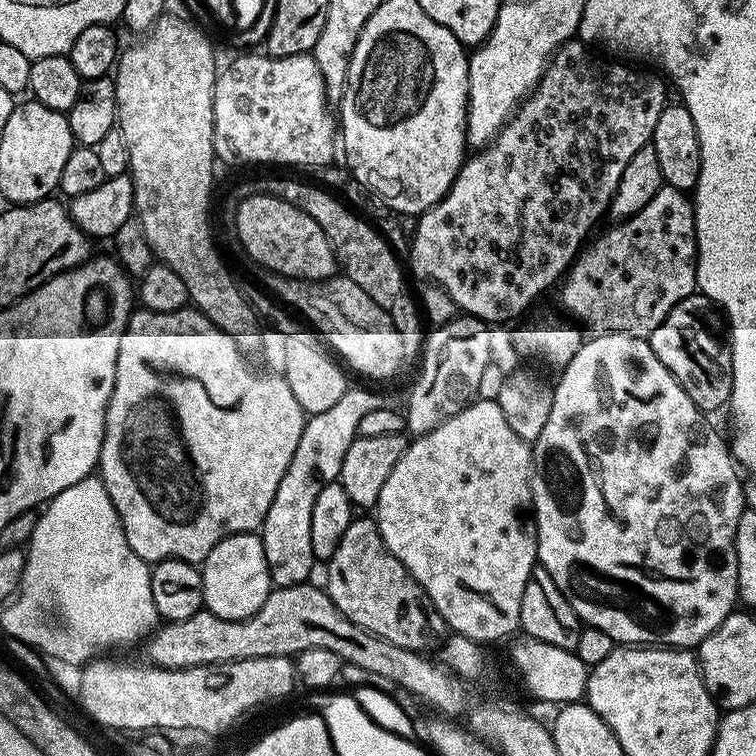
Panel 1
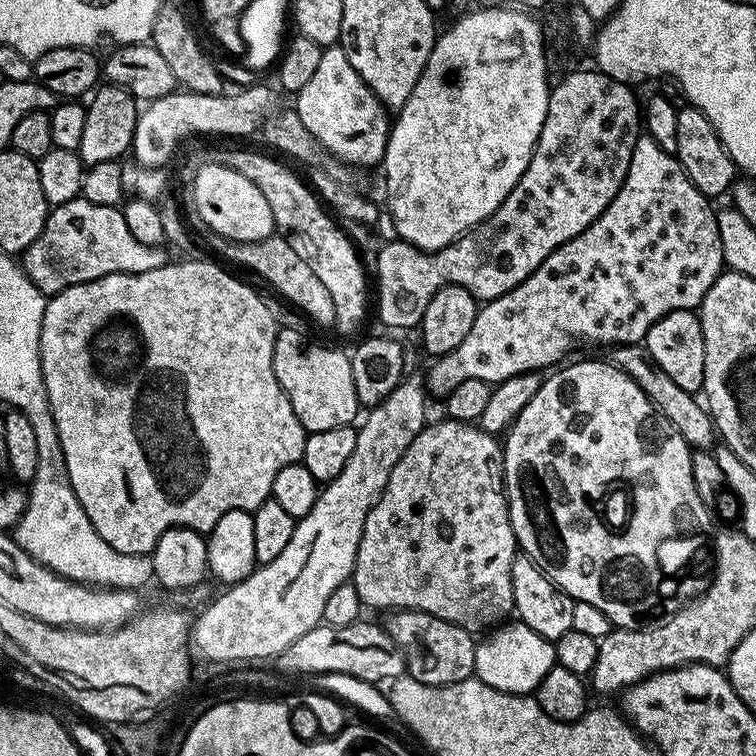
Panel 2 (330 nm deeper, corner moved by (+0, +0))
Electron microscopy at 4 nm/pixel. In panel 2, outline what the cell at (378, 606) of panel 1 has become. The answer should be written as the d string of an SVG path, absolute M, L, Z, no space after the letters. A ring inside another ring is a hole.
M401 608L389 611L387 616L388 621L383 621L382 626L402 650L407 675L418 682L439 688L473 679L477 647L473 633L418 610Z

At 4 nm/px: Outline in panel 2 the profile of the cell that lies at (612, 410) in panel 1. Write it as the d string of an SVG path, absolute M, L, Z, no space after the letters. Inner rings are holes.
M580 360L577 364L567 364L557 367L549 380L548 377L541 379L538 394L526 402L503 437L504 492L508 496L510 526L516 535L519 551L532 559L567 596L575 601L590 602L590 606L598 606L598 610L610 618L613 629L638 628L647 625L651 616L664 618L683 608L708 587L710 557L714 552L714 527L712 516L708 513L711 511L709 505L698 498L698 490L694 490L693 449L653 406L648 395L623 370L610 362L604 361L603 364L600 360Z

